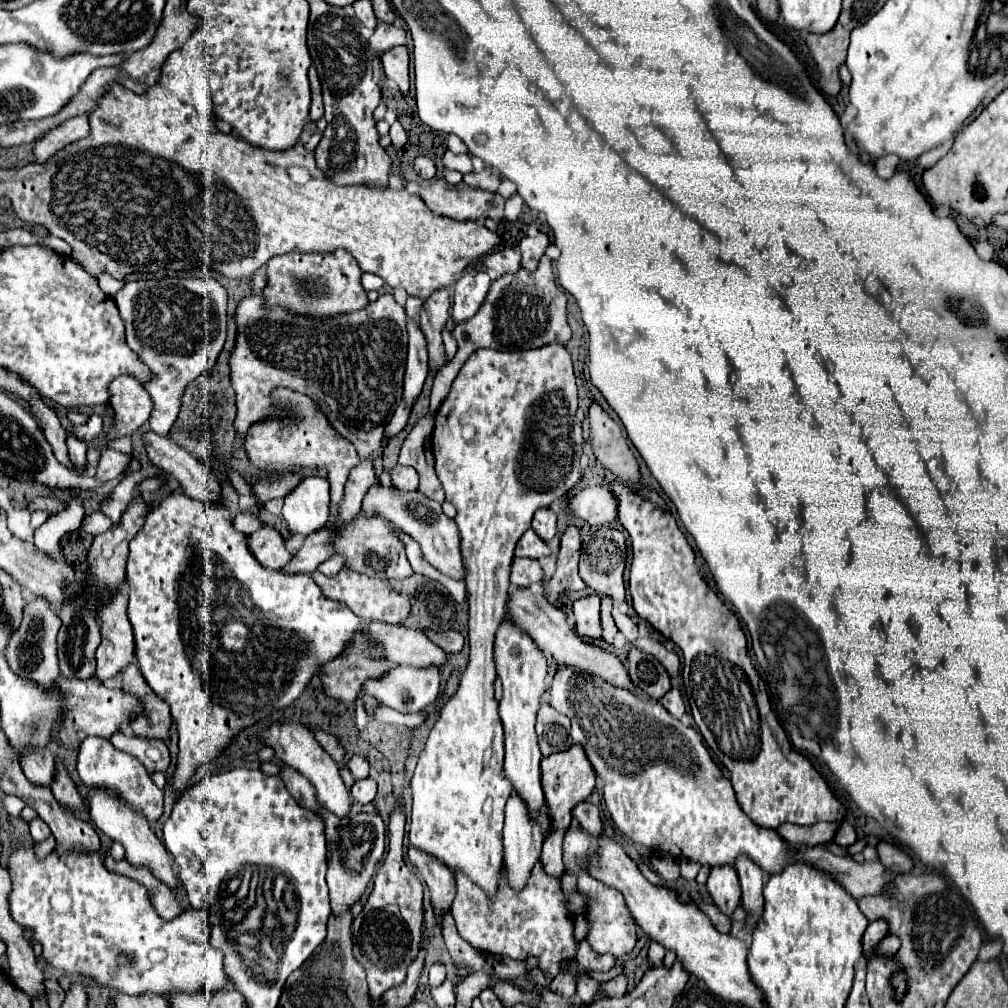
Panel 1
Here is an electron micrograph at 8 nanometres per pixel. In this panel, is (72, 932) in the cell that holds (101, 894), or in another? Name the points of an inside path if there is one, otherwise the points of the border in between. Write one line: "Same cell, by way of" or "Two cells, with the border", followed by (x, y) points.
Same cell, by way of (75, 884), (77, 921)

